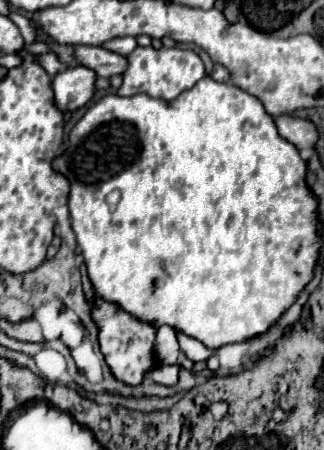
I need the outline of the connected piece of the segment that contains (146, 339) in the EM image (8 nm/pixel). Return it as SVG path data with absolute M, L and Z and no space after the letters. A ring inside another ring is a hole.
M98 292L88 300L90 304L90 316L98 328L98 344L100 350L106 358L106 364L110 366L112 374L116 380L128 384L128 386L140 386L146 382L148 372L158 368L158 356L154 350L154 340L156 340L156 326L150 322L142 322L122 310L116 302L104 300Z

